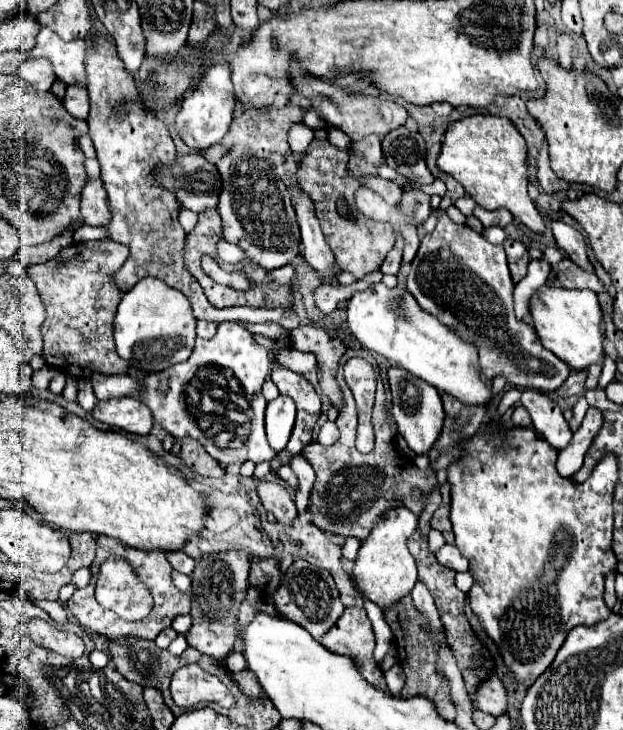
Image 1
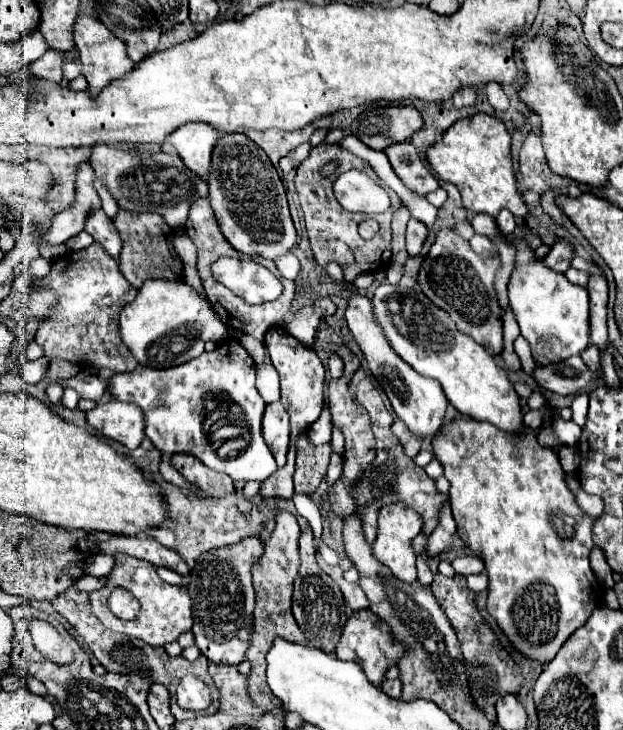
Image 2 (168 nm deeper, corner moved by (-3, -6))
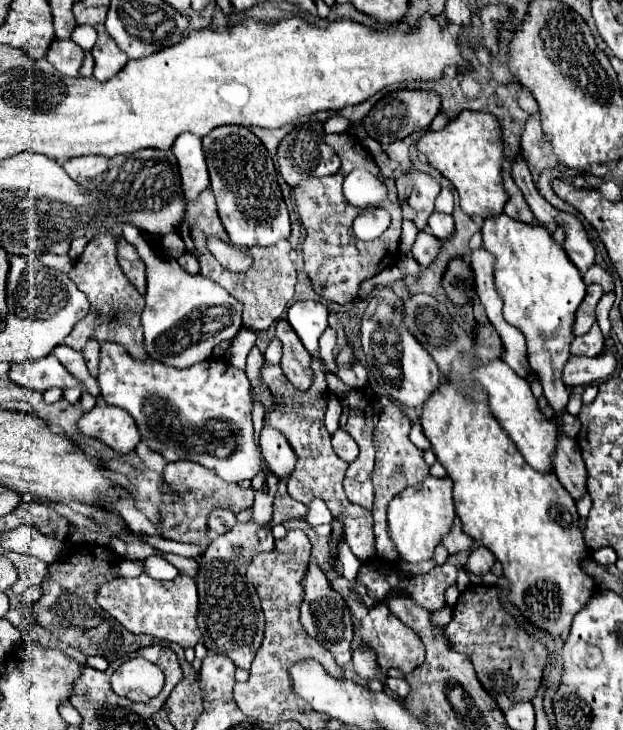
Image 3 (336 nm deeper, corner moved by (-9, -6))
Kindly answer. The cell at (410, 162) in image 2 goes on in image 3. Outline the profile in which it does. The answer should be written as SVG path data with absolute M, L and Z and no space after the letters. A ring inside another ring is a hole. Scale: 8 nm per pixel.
M410 170L408 174L414 180L414 192L408 198L408 204L416 212L412 222L416 224L418 230L426 230L428 216L434 212L434 200L440 194L440 184L434 178L430 178L428 174L422 174L422 172Z

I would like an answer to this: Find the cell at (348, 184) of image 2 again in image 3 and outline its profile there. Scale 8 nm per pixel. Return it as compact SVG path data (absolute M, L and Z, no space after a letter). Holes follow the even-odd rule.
M354 170L344 178L344 196L358 208L370 208L386 198L386 186L368 170Z

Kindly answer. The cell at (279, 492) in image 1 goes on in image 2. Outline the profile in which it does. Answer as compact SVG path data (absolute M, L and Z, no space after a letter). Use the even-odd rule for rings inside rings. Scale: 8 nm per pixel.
M278 510L276 512L276 528L272 530L272 534L264 540L264 554L258 558L258 562L252 566L252 582L254 582L254 590L256 590L256 608L254 608L254 630L250 636L250 646L246 652L246 658L252 664L252 672L250 672L250 696L252 700L262 708L262 710L270 710L280 706L280 700L270 692L268 684L266 684L266 652L272 646L272 640L276 636L286 638L288 642L296 642L296 644L308 644L308 640L304 638L302 630L298 628L292 612L290 612L290 600L292 600L292 582L298 574L298 566L300 566L300 556L298 556L298 534L300 534L300 526L296 522L296 516L288 510Z

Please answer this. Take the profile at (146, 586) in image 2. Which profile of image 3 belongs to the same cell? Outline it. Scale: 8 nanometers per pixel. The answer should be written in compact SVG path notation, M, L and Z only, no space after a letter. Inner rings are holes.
M142 574L138 578L112 578L104 584L100 584L100 588L96 590L96 602L102 610L106 610L112 618L116 618L132 634L150 634L150 636L156 636L160 640L176 642L182 648L194 648L198 644L198 640L202 638L198 624L196 624L198 591L196 582L190 576L180 574L180 576L176 576L176 580L170 580L170 582L154 580L148 574Z

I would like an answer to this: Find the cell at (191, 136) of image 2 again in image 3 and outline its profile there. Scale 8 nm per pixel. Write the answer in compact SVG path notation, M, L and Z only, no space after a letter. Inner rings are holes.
M180 134L172 146L172 152L178 160L180 168L180 180L184 188L184 200L196 200L202 190L210 186L206 160L202 152L202 140L194 134Z

